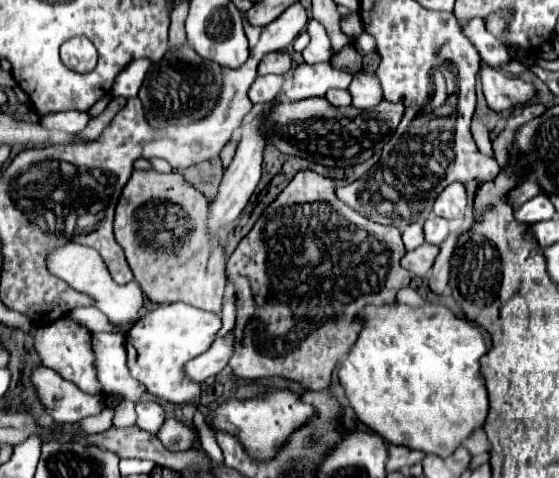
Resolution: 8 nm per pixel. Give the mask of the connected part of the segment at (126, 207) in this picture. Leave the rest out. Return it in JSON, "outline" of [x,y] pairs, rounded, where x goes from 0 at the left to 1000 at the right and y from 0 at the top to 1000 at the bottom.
{"outline":[[[243,354],[218,395],[204,454],[204,496],[225,529],[225,546],[250,592],[258,617],[272,634],[315,634],[329,630],[343,642],[394,655],[401,596],[404,596],[404,538],[390,504],[376,504],[369,487],[369,421],[354,395],[329,383],[318,362],[283,362]]]}

